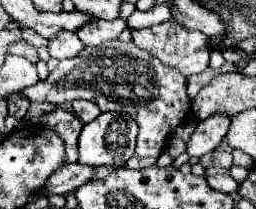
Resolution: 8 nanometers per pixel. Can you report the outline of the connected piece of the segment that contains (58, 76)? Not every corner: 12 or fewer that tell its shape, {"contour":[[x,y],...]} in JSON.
{"contour":[[132,41],[84,47],[20,95],[88,99],[156,159],[190,115],[184,75]]}

